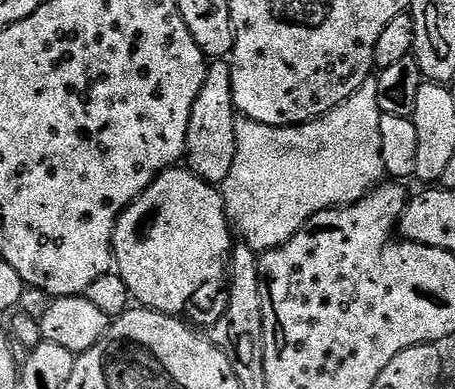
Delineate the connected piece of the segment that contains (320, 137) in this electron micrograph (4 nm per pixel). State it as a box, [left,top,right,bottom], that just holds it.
[220,80,387,252]

